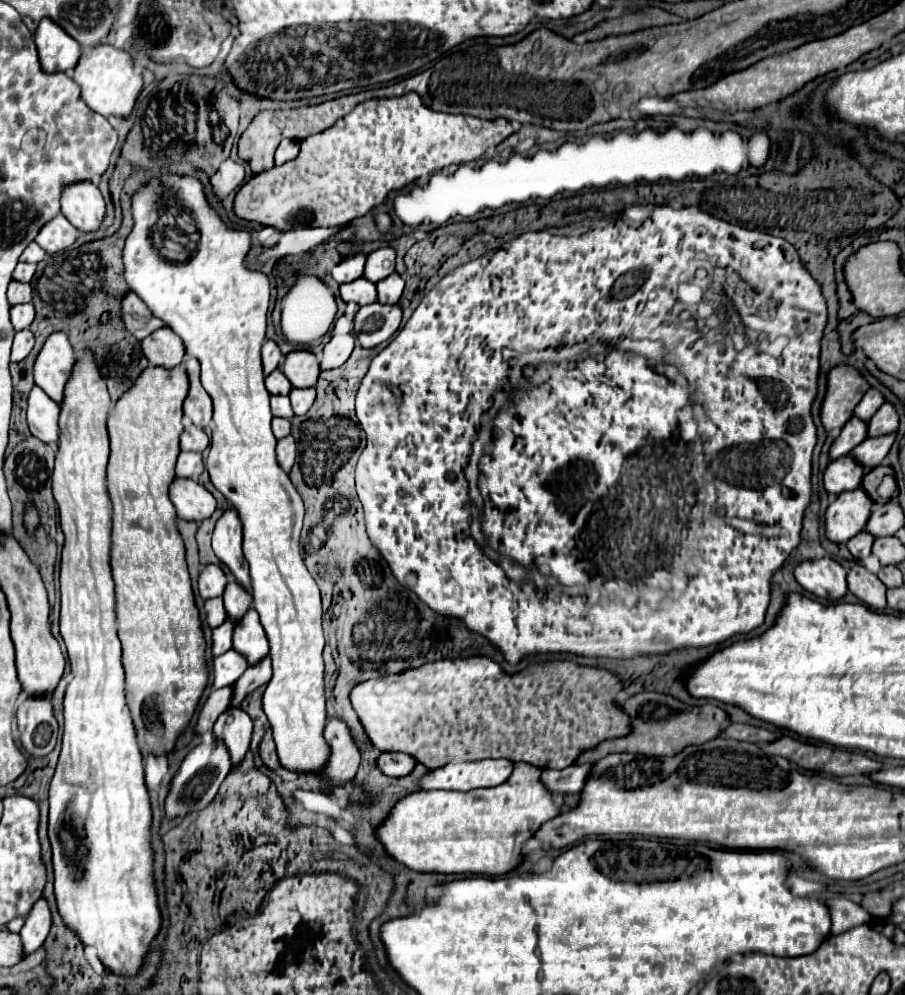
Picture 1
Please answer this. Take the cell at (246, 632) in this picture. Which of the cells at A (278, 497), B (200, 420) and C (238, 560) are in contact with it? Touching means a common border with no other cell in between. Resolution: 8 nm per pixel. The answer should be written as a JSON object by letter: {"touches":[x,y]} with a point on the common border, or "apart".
{"A":{"touches":[263,628]},"B":"apart","C":"apart"}

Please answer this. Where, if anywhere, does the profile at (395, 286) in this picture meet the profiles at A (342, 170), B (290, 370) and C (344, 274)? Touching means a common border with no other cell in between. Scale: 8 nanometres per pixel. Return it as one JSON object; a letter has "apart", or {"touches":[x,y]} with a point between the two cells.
{"A":"apart","B":"apart","C":"apart"}

